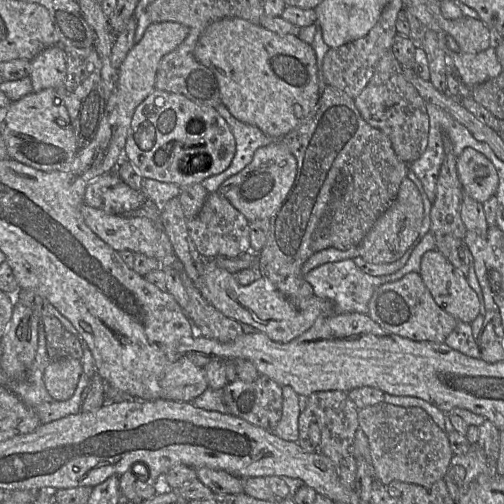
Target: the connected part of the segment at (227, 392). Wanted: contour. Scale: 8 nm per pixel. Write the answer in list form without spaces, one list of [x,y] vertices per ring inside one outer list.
[[[259,375],[253,382],[235,381],[223,388],[229,414],[265,430],[273,431],[282,414],[282,387]]]

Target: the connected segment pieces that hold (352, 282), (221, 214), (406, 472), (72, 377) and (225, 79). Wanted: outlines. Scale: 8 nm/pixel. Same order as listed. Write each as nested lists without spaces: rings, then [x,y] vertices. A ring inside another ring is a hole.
[[[429,232],[415,248],[406,265],[401,270],[393,274],[371,276],[360,270],[353,260],[346,259],[338,262],[322,264],[309,271],[304,278],[312,286],[315,296],[330,300],[333,303],[334,314],[359,313],[367,315],[369,310],[369,301],[374,291],[379,286],[385,283],[397,281],[412,272],[419,273],[422,256],[427,251],[436,250],[435,248],[436,244],[434,234]]]
[[[217,192],[209,193],[200,212],[194,218],[187,219],[187,228],[197,251],[206,259],[237,258],[251,250],[248,220]]]
[[[382,402],[359,409],[358,423],[369,442],[372,474],[383,485],[400,481],[431,486],[444,479],[454,454],[447,433],[422,408]]]
[[[65,357],[52,360],[44,370],[44,383],[49,395],[57,401],[65,401],[72,397],[83,366],[80,360]]]
[[[224,18],[210,23],[199,37],[194,48],[195,59],[203,66],[210,69],[216,77],[221,103],[228,109],[230,114],[238,121],[257,127],[265,135],[272,138],[282,138],[290,131],[296,129],[305,120],[313,115],[318,104],[320,94],[318,87],[316,55],[311,45],[301,41],[297,36],[278,35],[260,25],[254,25],[241,18]]]

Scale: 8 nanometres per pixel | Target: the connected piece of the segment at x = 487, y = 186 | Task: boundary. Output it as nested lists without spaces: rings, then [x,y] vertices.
[[[471,147],[457,157],[457,173],[465,195],[484,203],[496,195],[499,177],[492,162]]]

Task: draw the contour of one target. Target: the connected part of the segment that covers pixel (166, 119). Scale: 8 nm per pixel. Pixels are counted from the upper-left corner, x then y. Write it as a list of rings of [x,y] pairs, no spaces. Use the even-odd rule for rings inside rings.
[[[155,89],[135,109],[122,159],[128,160],[143,179],[188,187],[201,184],[203,180],[224,172],[230,166],[234,155],[234,136],[214,107],[198,105],[181,94]]]

